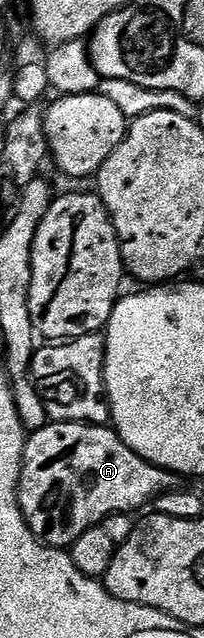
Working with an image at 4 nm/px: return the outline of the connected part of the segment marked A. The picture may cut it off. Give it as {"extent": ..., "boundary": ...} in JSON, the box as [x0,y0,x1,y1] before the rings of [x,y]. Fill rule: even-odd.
{"extent":[17,421,182,550],"boundary":[[[58,421],[44,425],[41,429],[32,430],[28,434],[25,443],[25,454],[23,455],[23,471],[21,478],[17,484],[17,498],[21,504],[21,510],[25,516],[25,521],[29,525],[29,529],[44,545],[48,545],[50,549],[68,550],[75,543],[75,539],[79,539],[79,535],[83,535],[83,531],[87,531],[91,527],[104,523],[113,513],[136,514],[136,509],[141,509],[145,504],[152,502],[161,496],[162,493],[176,493],[182,488],[182,478],[178,474],[160,469],[158,465],[152,465],[150,461],[144,461],[135,451],[131,451],[131,447],[127,447],[127,443],[123,443],[123,439],[119,436],[116,429],[103,425],[87,425],[80,421]]]}

